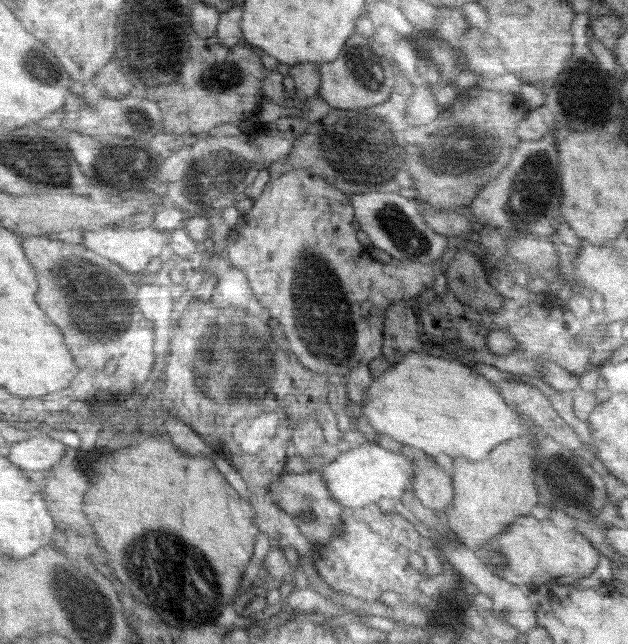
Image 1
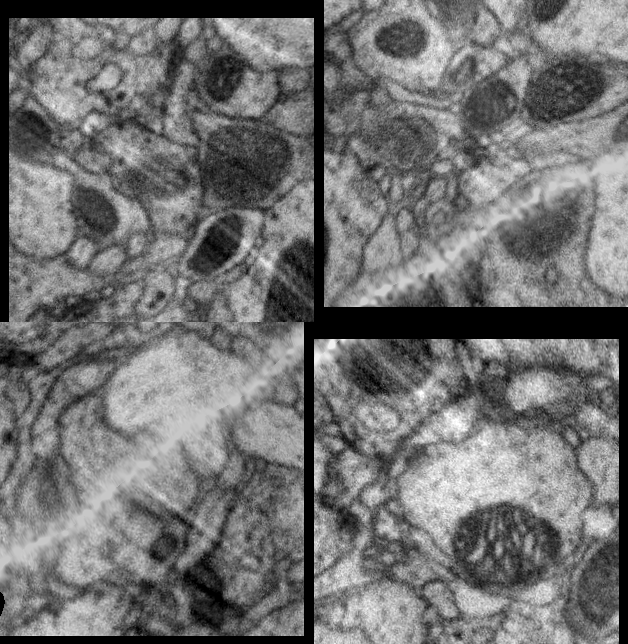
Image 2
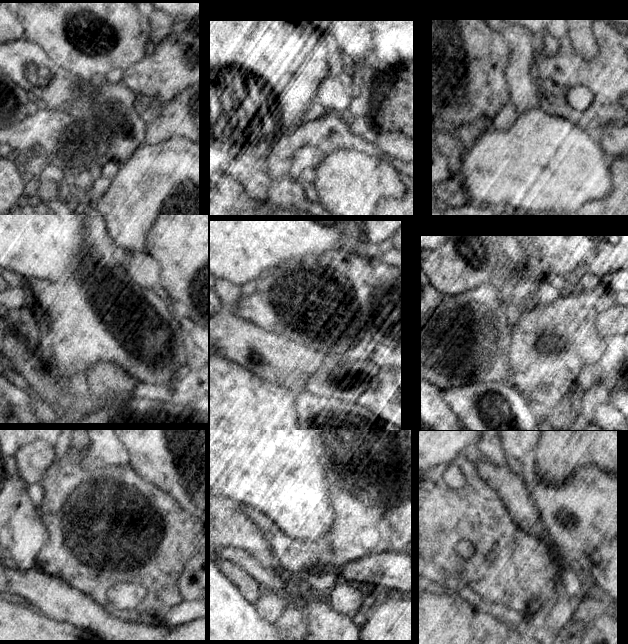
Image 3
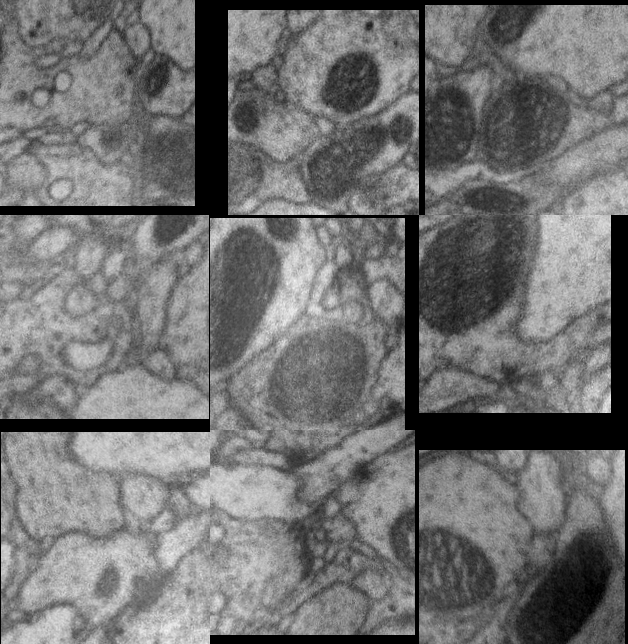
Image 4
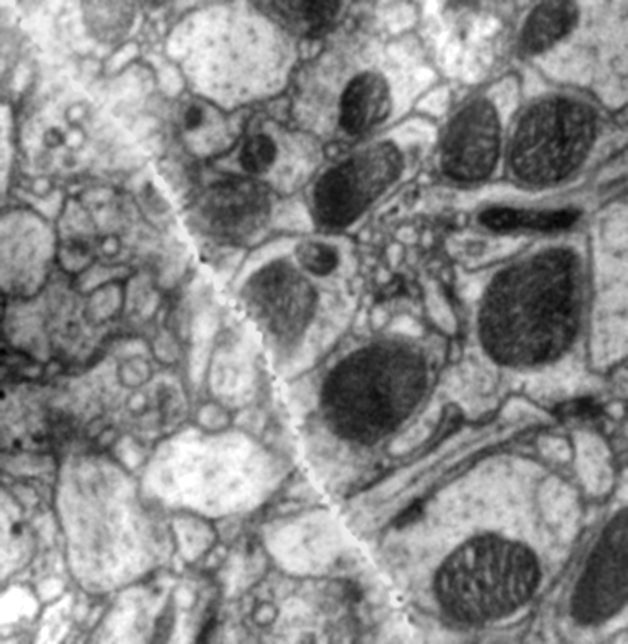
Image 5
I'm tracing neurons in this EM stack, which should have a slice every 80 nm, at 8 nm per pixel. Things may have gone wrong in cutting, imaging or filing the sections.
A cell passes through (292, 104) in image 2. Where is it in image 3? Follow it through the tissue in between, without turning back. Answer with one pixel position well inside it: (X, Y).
(181, 60)

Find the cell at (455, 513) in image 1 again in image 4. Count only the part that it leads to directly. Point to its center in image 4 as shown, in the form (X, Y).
(57, 496)

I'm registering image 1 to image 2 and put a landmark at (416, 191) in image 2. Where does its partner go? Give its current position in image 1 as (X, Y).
(195, 236)

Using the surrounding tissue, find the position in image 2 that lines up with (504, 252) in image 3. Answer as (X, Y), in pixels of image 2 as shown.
(195, 85)

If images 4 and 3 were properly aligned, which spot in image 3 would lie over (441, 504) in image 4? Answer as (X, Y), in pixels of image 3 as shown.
(217, 32)

